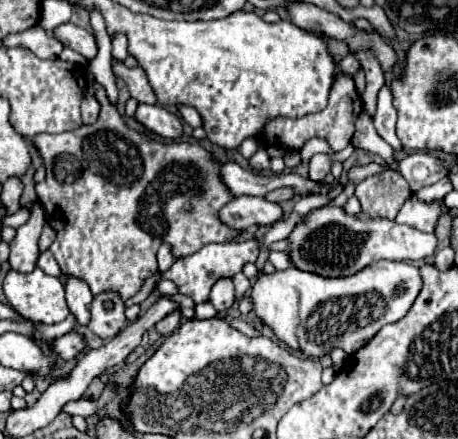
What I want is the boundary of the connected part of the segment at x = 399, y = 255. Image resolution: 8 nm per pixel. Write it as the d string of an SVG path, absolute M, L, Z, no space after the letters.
M323 206L323 208L311 210L305 216L305 222L299 222L293 228L293 232L289 234L289 240L291 240L289 254L291 254L293 266L297 266L299 270L317 272L321 276L333 276L333 278L335 276L351 276L377 260L423 260L423 258L433 256L435 248L437 248L435 234L421 232L421 230L405 226L405 224L395 224L393 220L371 218L365 212L361 212L357 216L349 216L347 212L343 212L341 208L335 208L335 206Z

